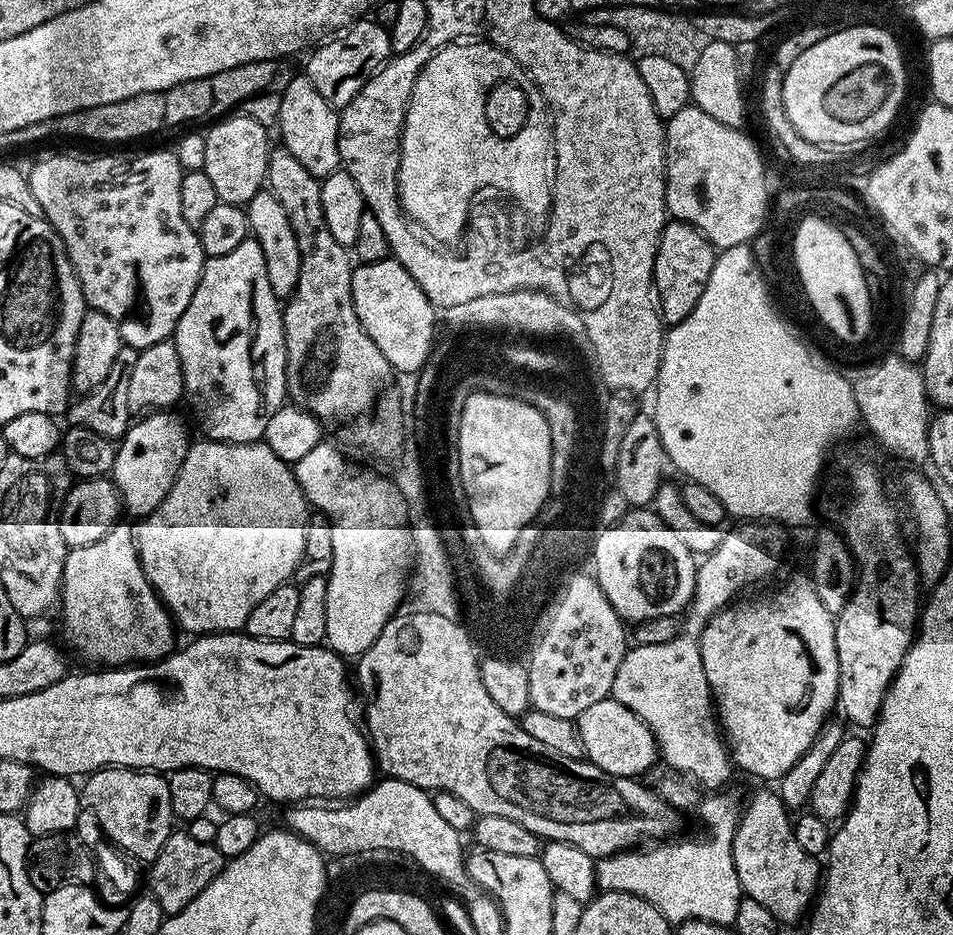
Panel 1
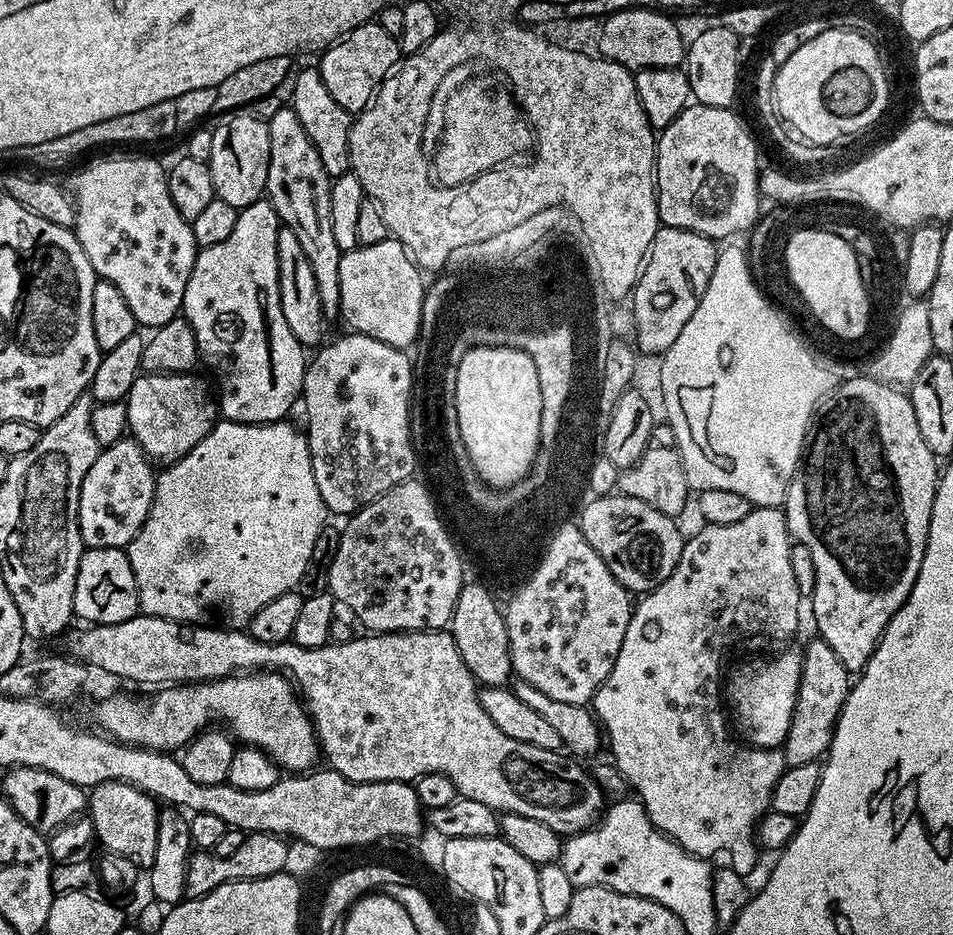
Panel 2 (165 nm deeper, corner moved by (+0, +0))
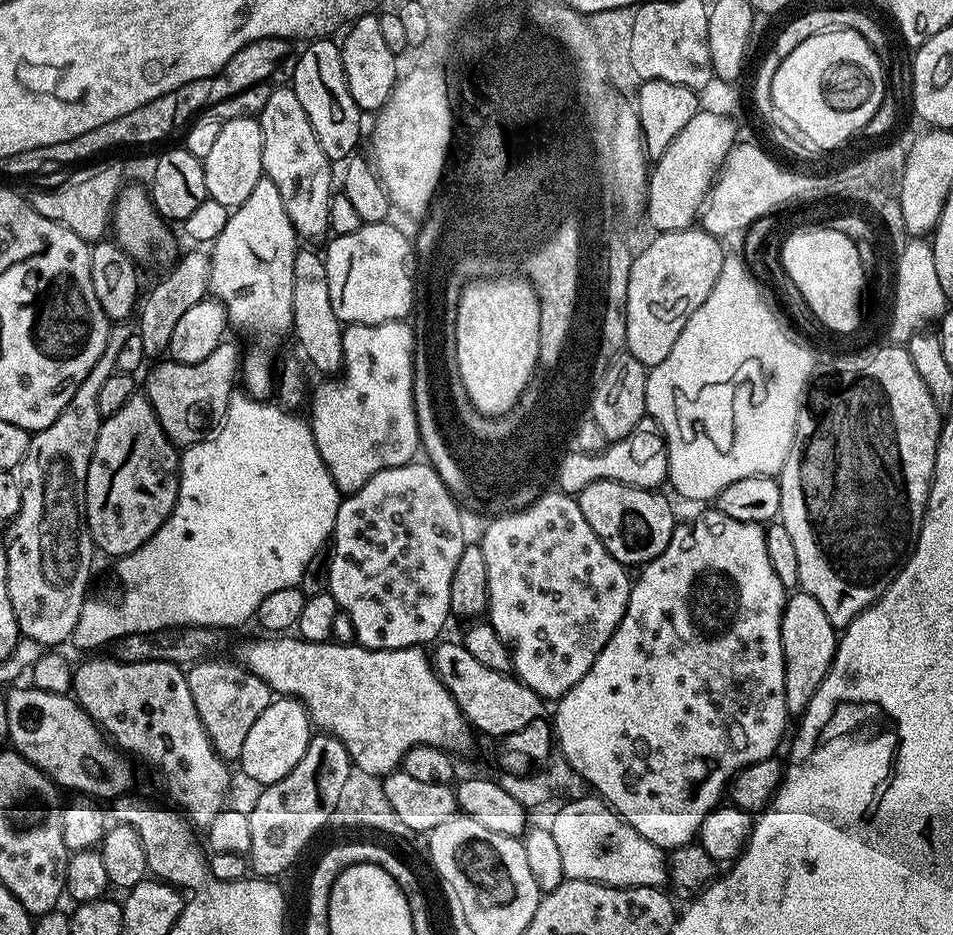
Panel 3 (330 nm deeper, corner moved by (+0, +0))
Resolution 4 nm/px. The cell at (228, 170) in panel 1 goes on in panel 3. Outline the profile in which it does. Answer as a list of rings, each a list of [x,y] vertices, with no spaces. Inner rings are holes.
[[[250,116],[223,121],[218,130],[218,139],[203,161],[208,199],[222,202],[222,206],[230,210],[242,206],[242,202],[250,198],[254,186],[265,179],[262,166],[262,126],[259,119]]]

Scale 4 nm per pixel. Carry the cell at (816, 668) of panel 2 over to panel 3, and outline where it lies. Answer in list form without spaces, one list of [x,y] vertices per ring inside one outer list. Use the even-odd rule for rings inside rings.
[[[796,590],[784,601],[780,615],[780,633],[784,647],[784,685],[786,686],[786,710],[789,717],[799,718],[804,715],[806,706],[822,686],[822,678],[834,662],[838,629],[826,618],[826,610],[810,594]]]

